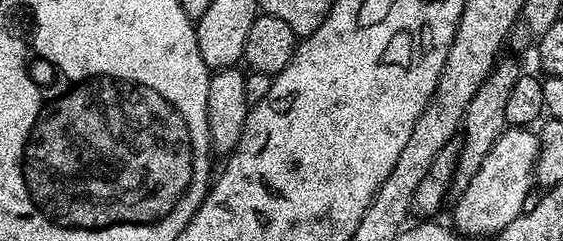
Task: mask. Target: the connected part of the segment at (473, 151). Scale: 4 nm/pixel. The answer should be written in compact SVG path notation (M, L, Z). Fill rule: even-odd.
M506 56L500 57L495 67L489 72L489 76L485 76L481 88L473 92L473 100L469 100L469 108L465 112L461 127L463 143L453 183L456 195L463 194L465 188L469 188L469 180L477 176L477 171L481 168L485 156L489 156L489 148L493 148L493 144L502 136L504 130L508 129L505 120L505 103L509 101L509 92L513 92L513 84L517 84L520 76L521 69L519 70L518 64L513 59L506 58Z

